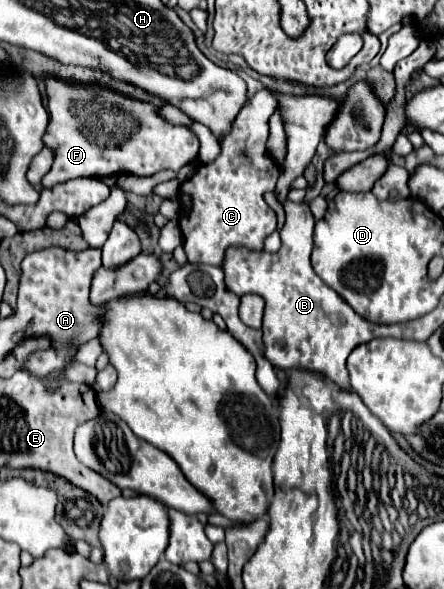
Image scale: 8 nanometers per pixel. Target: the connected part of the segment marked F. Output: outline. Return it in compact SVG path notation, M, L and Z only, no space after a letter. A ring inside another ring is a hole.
M45 77L49 125L43 145L53 151L53 167L41 185L51 189L77 177L111 177L135 175L151 177L163 169L179 171L199 153L197 135L183 127L171 125L157 115L157 107L129 99L103 85L67 83L57 77ZM129 117L133 117L133 133L129 133Z

